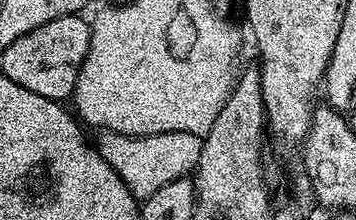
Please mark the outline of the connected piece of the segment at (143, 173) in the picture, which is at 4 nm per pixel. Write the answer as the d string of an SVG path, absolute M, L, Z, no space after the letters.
M102 131L95 140L97 153L123 178L127 190L138 202L144 202L155 194L155 190L163 190L167 182L184 180L196 169L202 147L202 137L186 132L168 132L167 134L151 134L150 136L128 136L118 132Z

